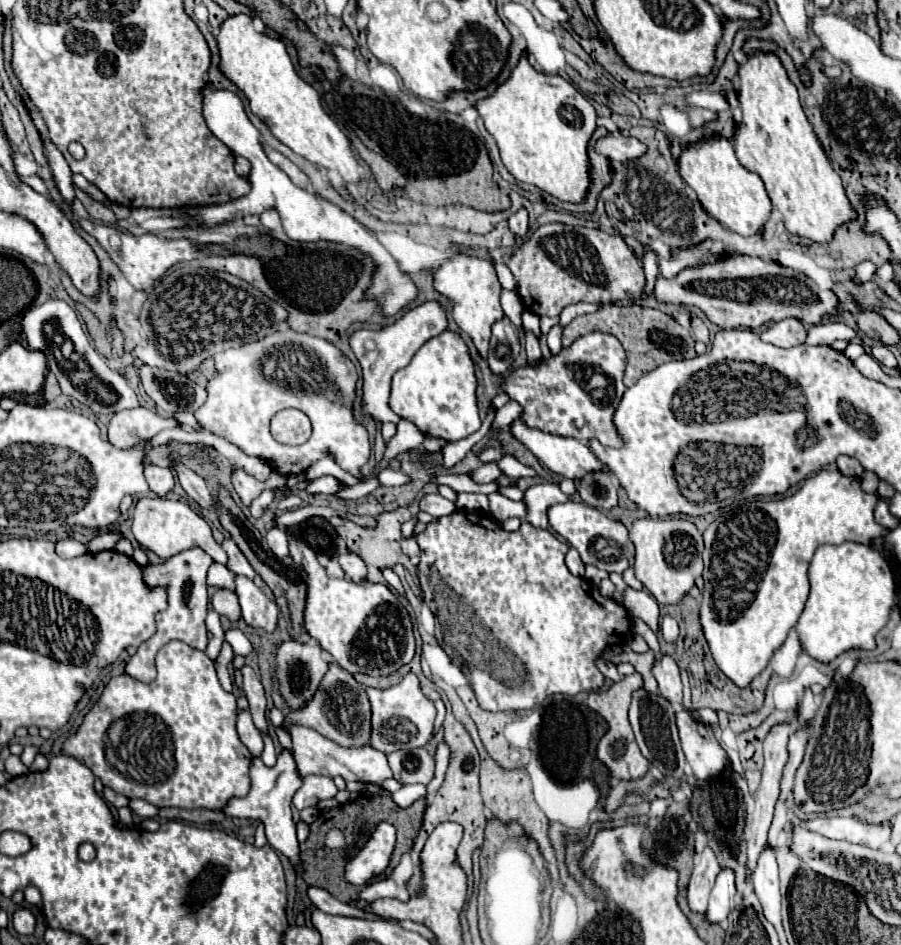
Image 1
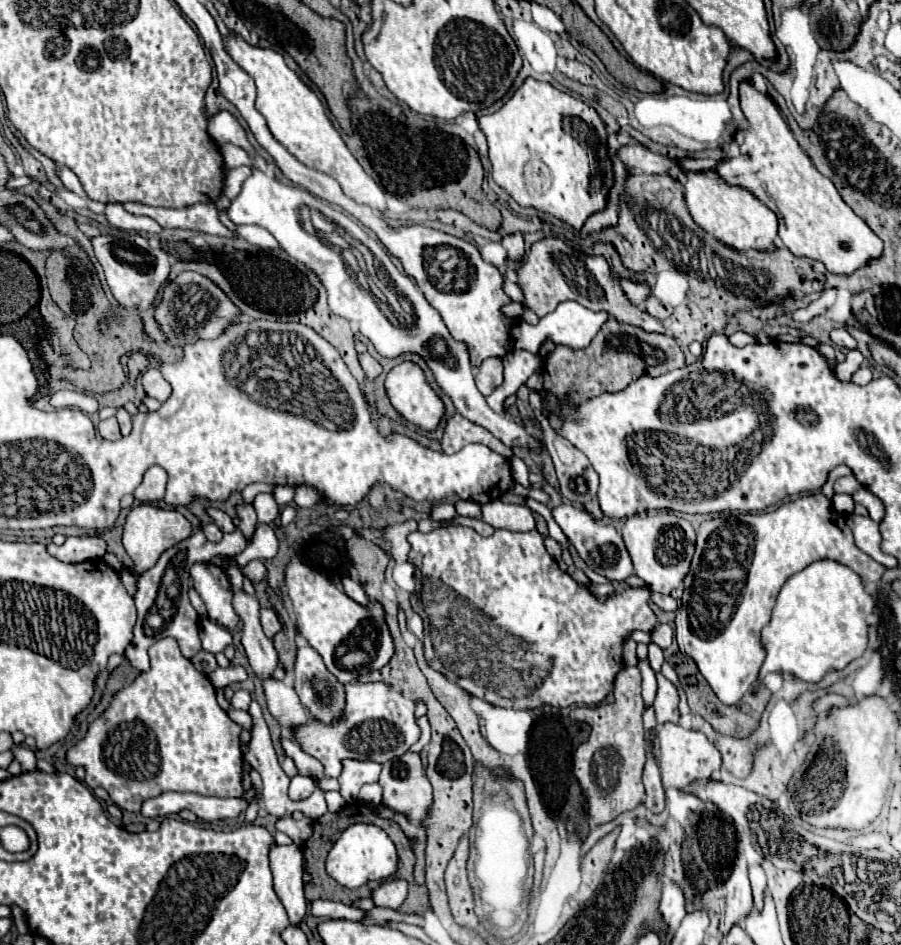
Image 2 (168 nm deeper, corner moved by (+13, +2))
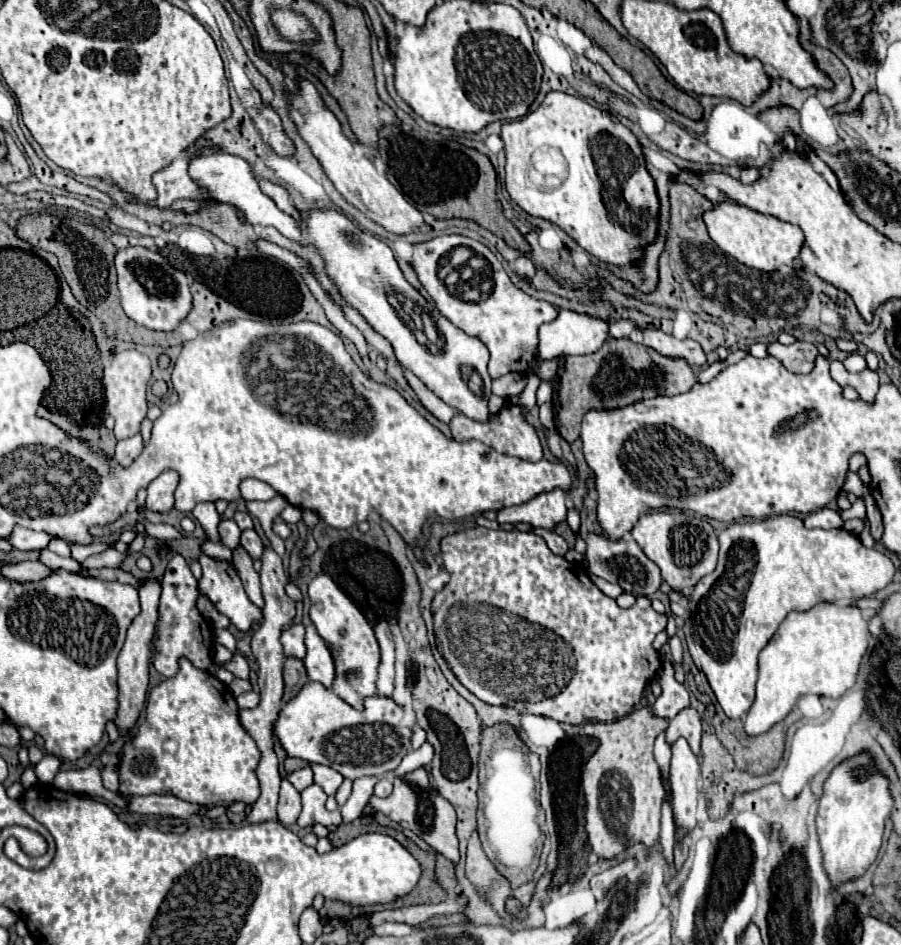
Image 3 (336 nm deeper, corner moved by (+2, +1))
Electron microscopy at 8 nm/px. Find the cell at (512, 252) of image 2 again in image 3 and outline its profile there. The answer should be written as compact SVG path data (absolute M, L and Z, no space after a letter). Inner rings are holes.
M520 255L520 257L516 259L514 267L516 267L516 273L518 273L520 277L524 277L524 279L532 279L532 277L534 277L536 267L534 267L534 263L532 263L532 259L530 259L528 255Z

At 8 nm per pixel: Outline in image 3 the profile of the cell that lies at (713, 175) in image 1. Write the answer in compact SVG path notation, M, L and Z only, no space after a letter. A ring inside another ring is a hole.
M720 201L710 211L704 211L704 223L712 241L728 247L730 257L760 271L776 271L780 265L792 265L804 241L804 233L798 225L780 221L778 217L756 213L746 205L734 201Z

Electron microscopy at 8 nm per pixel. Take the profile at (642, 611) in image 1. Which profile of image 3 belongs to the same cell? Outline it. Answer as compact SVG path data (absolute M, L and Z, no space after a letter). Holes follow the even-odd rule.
M670 661L662 663L660 673L656 673L656 681L660 683L662 693L656 699L652 711L658 717L668 717L670 719L670 717L674 717L680 711L680 707L688 705L688 701L690 701L688 691L686 691L684 685L680 685L674 679L674 665Z

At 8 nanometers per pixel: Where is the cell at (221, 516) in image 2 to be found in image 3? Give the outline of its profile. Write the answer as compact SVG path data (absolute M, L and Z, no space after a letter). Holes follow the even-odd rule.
M244 529L242 531L240 545L244 545L244 549L250 553L252 559L258 559L262 555L262 549L264 549L264 543L262 543L262 539L258 537L258 533L254 529Z

